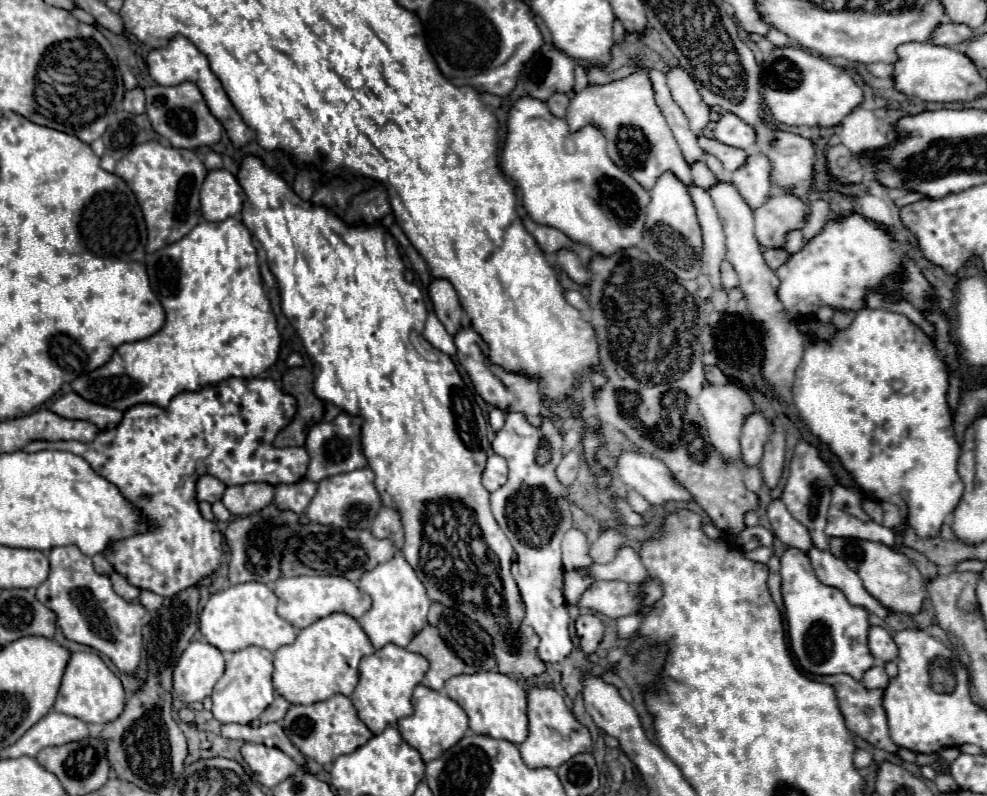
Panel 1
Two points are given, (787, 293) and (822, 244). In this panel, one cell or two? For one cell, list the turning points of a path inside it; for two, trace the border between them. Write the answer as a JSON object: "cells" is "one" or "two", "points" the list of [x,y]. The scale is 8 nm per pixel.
{"cells":"one","points":[[804,265]]}

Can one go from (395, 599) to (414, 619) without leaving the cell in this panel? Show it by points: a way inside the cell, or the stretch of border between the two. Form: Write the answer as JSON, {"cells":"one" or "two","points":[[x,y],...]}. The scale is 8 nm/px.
{"cells":"one","points":[[404,609]]}

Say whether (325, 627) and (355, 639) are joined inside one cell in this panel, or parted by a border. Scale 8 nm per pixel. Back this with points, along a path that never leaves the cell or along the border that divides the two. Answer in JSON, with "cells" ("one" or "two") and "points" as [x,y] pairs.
{"cells":"one","points":[[338,633]]}

